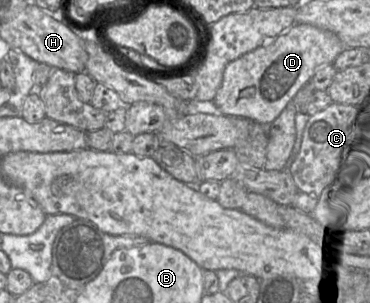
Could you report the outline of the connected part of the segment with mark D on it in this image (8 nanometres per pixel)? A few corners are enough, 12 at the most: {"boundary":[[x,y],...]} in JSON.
{"boundary":[[309,24],[227,64],[219,113],[270,125],[345,49]]}

